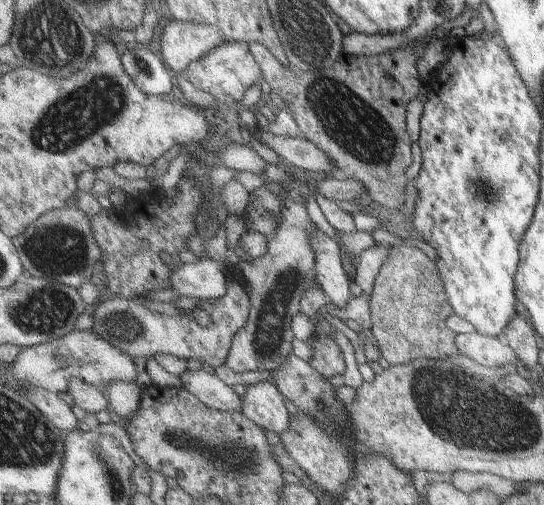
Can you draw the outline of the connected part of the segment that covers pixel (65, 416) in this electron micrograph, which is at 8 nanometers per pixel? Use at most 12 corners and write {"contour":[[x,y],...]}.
{"contour":[[37,386],[26,396],[64,432],[79,421],[53,390]]}

